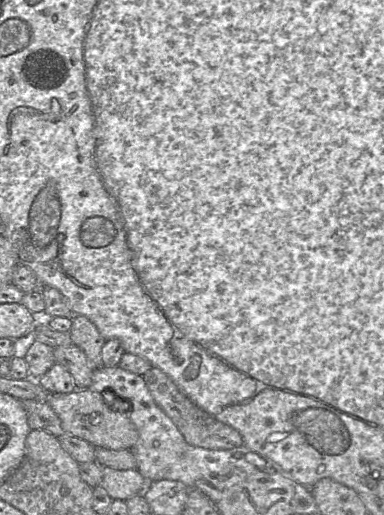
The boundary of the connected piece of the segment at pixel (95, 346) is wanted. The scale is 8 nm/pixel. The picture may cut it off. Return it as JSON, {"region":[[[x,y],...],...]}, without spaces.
{"region":[[[73,315],[70,332],[72,343],[86,355],[93,368],[102,366],[102,347],[106,339],[97,327],[83,315]]]}

